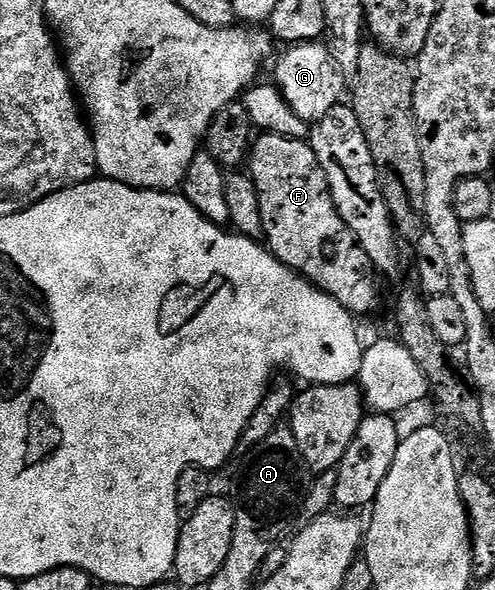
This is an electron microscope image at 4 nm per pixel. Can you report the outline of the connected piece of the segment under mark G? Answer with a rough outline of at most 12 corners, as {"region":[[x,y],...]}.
{"region":[[326,44],[292,46],[273,83],[296,116],[324,118],[347,78]]}

